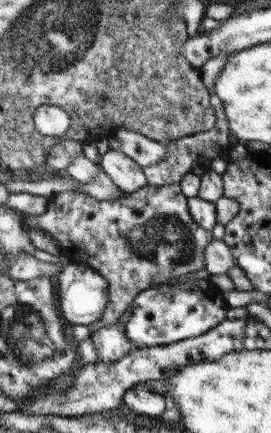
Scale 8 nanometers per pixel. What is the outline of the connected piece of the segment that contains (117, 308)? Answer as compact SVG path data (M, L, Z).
M178 183L154 187L147 185L138 188L125 197L113 201L98 201L85 192L65 191L49 198L43 214L21 214L25 229L38 228L53 237L59 245L62 256L71 256L85 262L108 284L108 299L99 320L87 325L88 331L95 332L102 326L117 323L121 313L127 308L135 295L146 288L165 285L170 278L177 278L187 272L195 272L204 267L204 248L210 243L211 231L195 224L187 210L186 197Z

